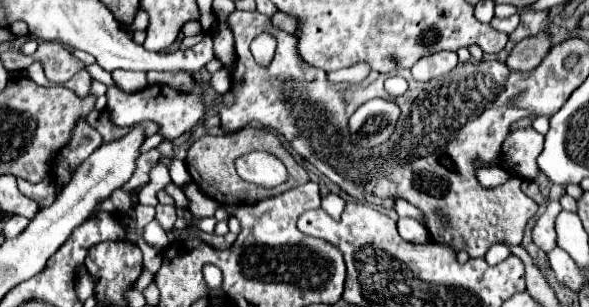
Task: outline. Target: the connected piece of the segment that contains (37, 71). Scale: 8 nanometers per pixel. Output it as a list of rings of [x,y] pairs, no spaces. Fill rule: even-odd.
[[[33,63],[27,71],[25,71],[25,75],[29,77],[29,79],[33,79],[37,85],[43,85],[43,87],[49,87],[51,83],[47,81],[47,77],[45,77],[45,73],[43,73],[43,67],[41,67],[41,63]]]

